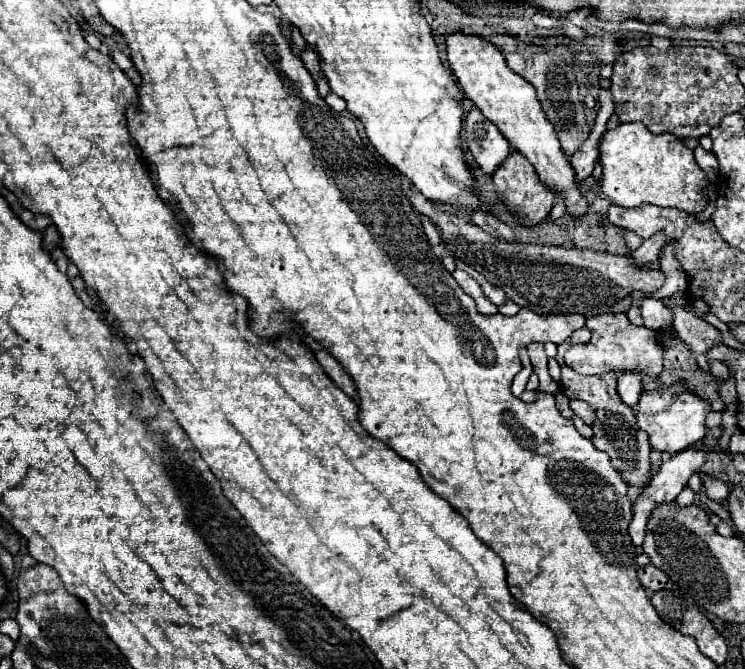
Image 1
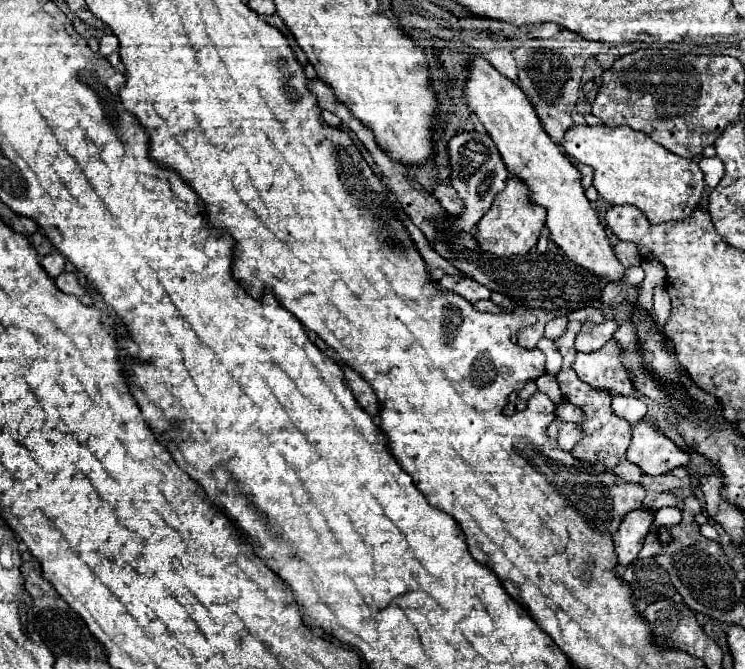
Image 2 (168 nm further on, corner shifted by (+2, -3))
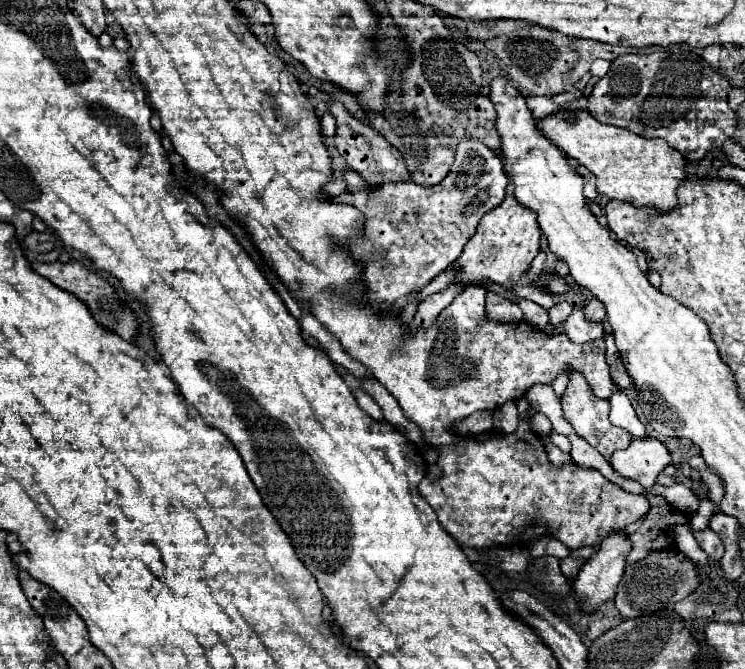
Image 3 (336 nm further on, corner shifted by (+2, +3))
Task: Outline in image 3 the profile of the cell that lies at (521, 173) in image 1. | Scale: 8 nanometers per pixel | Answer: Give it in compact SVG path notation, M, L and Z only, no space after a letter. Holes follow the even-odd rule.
M506 196L500 208L494 208L488 212L488 216L484 216L476 234L468 240L458 260L450 266L450 270L458 272L452 282L464 286L482 286L494 282L504 290L514 290L538 252L540 226L536 224L536 212L528 212L528 208L518 204L514 196Z

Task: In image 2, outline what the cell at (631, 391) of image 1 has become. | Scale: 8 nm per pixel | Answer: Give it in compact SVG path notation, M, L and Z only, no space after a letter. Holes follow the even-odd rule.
M614 394L612 396L612 410L614 414L626 418L630 422L630 426L634 426L636 422L640 422L646 416L646 404L634 396L620 396Z

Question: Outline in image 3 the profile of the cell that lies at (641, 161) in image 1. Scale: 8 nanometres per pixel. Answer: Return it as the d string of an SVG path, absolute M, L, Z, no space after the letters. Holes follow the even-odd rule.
M586 108L574 112L554 112L538 122L542 134L552 140L568 158L578 160L596 176L602 196L628 202L632 206L656 206L662 212L678 204L676 190L686 178L686 160L660 138L644 138L616 126L600 124Z

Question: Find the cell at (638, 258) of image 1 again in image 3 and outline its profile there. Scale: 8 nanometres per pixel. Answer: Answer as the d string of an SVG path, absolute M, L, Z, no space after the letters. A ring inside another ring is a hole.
M590 300L584 306L584 316L586 316L588 322L604 322L606 320L606 312L604 312L600 300Z

